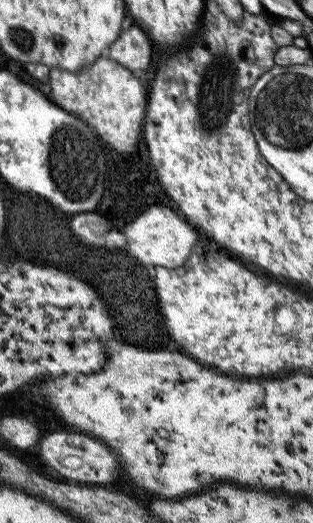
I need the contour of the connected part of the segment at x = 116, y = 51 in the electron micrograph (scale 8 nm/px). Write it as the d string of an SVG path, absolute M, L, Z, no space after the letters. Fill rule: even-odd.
M130 26L128 30L122 30L116 42L110 44L110 52L106 52L106 56L135 74L138 70L146 70L150 66L150 40L138 26Z

